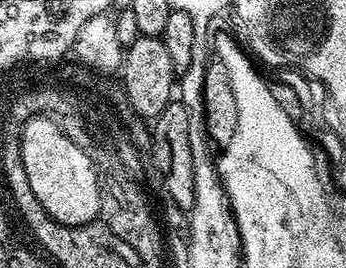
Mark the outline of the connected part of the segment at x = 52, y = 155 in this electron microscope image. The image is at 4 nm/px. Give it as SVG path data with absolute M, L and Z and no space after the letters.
M45 117L29 118L22 126L20 156L32 193L57 223L79 227L100 215L100 193L94 162L55 123Z

